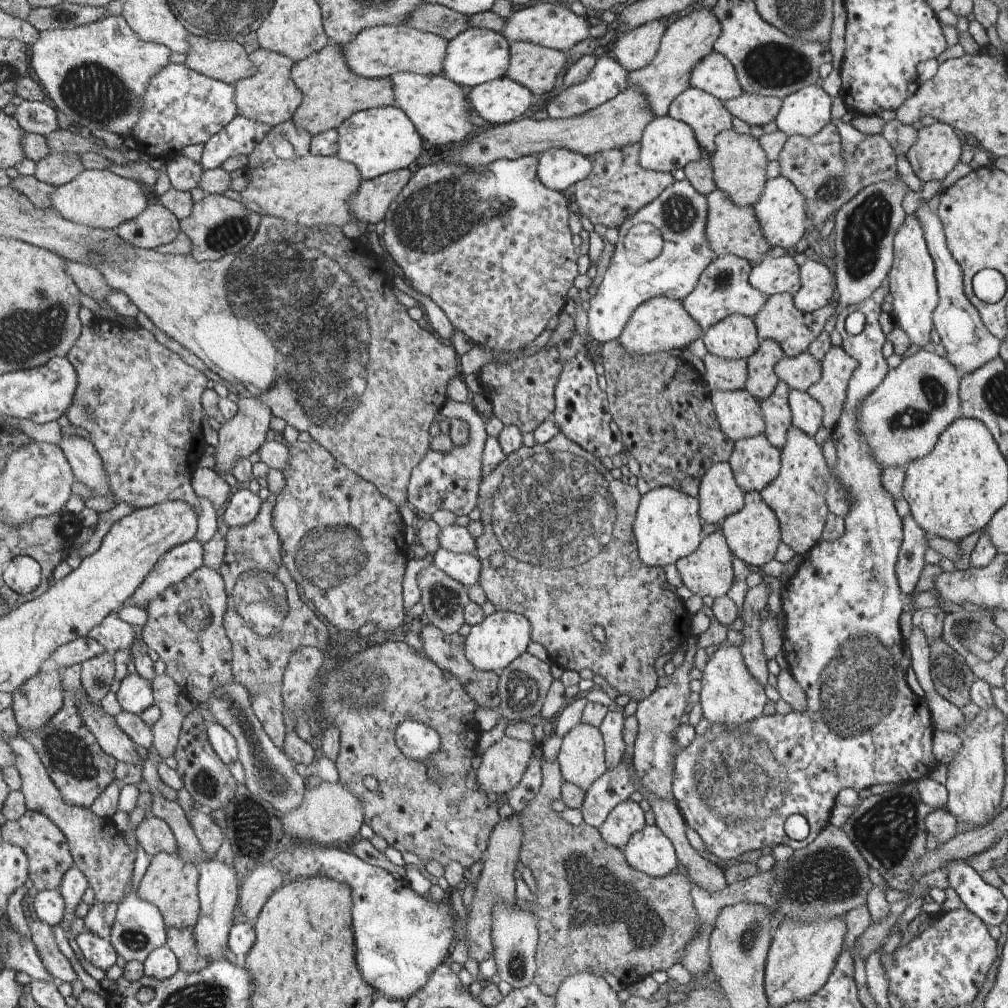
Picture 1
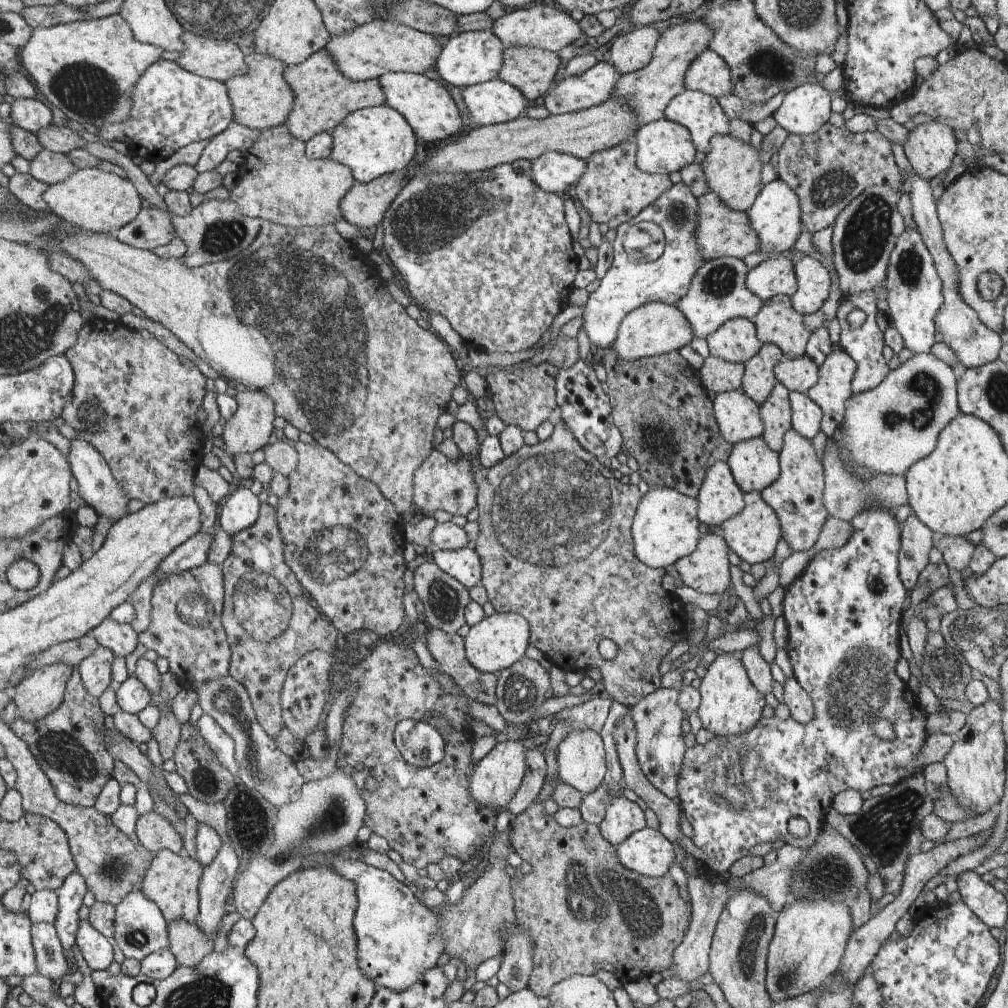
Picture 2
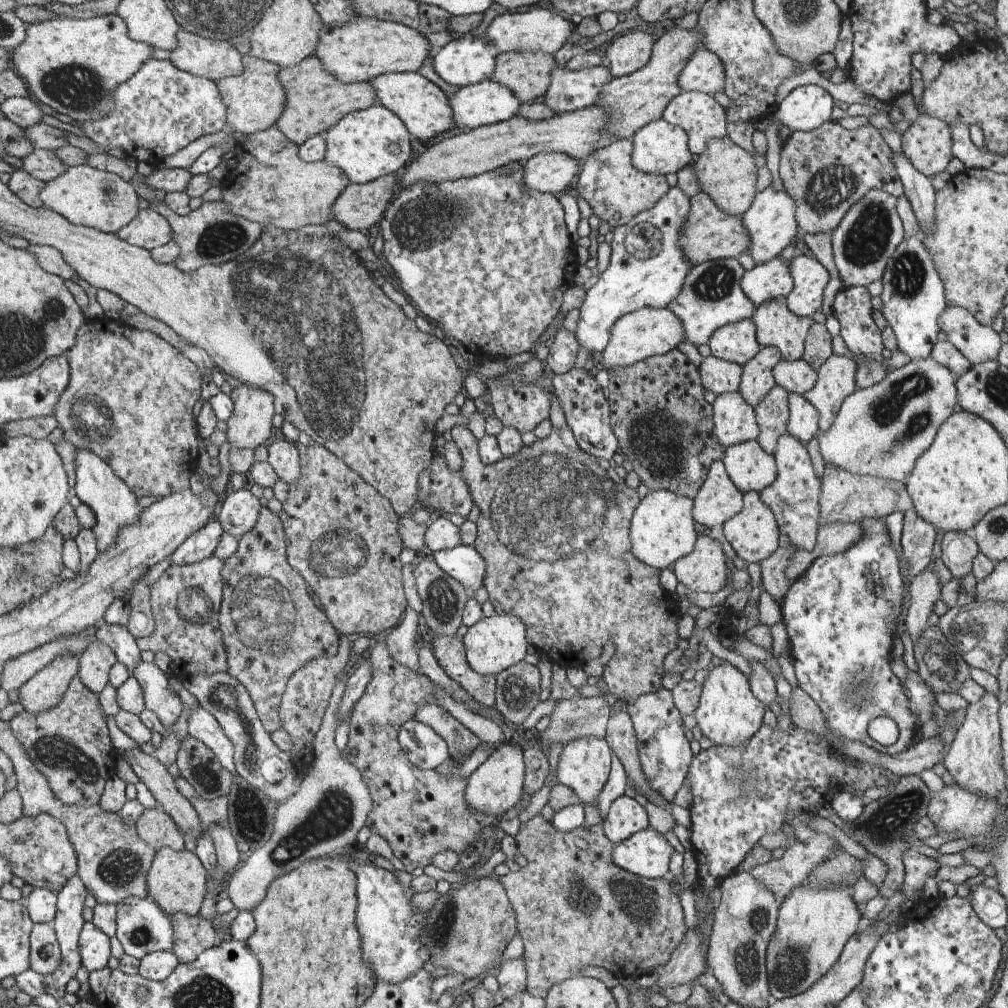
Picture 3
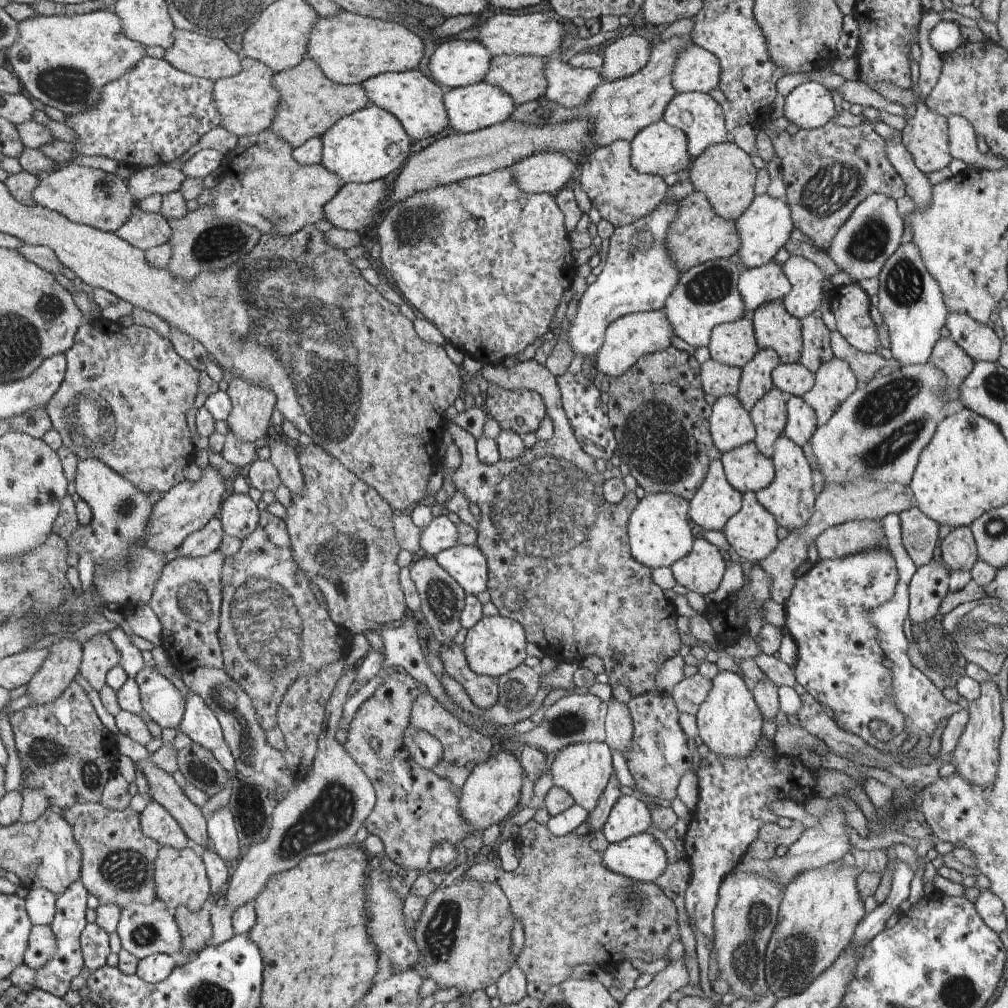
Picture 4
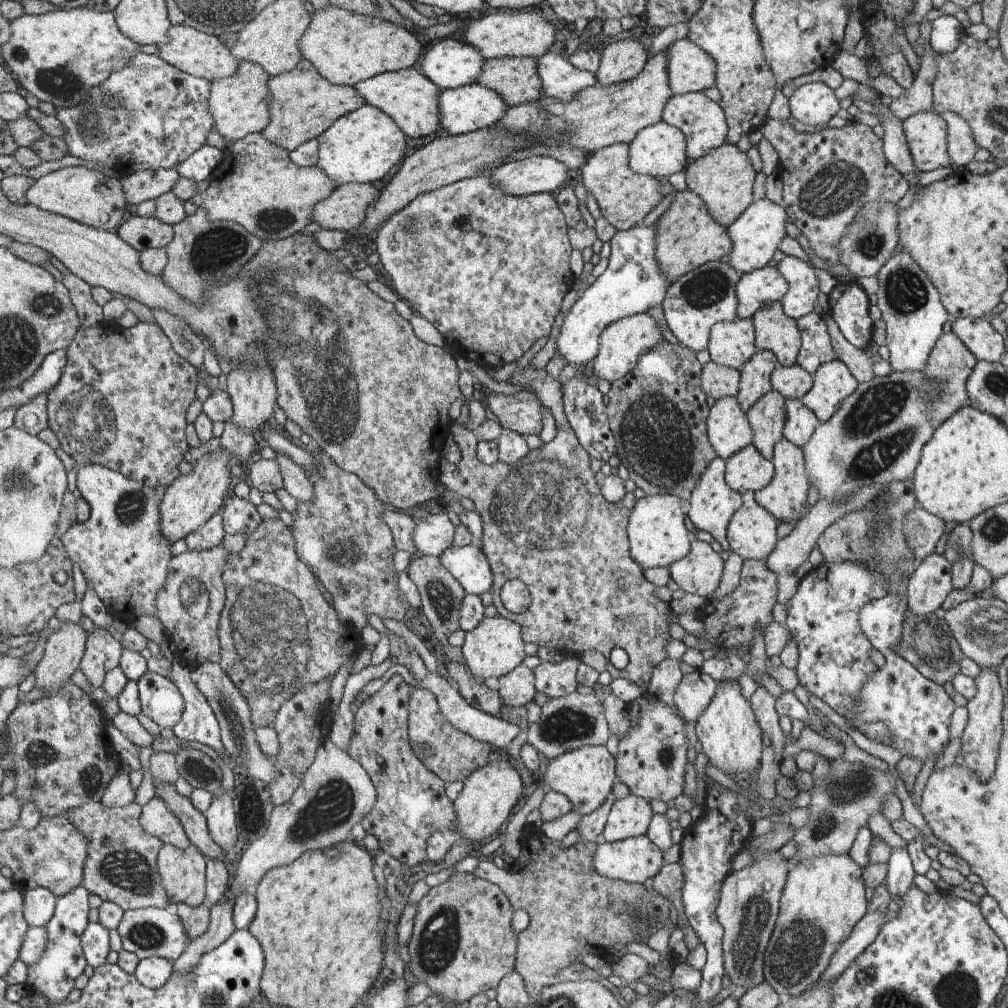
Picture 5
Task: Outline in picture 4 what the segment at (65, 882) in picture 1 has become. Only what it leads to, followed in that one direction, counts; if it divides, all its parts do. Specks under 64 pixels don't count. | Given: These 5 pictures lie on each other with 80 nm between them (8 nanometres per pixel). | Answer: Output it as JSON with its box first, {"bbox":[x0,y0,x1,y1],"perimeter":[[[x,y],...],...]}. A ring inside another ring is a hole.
{"bbox":[33,881,87,998],"perimeter":[[[75,881],[73,885],[63,890],[62,894],[57,895],[54,901],[54,916],[49,926],[55,938],[55,952],[43,964],[43,968],[34,971],[35,976],[33,976],[35,978],[33,988],[51,994],[53,997],[62,998],[69,988],[71,978],[75,978],[83,968],[81,952],[79,952],[79,934],[82,934],[85,926],[85,898],[87,898],[85,890],[80,881]]]}

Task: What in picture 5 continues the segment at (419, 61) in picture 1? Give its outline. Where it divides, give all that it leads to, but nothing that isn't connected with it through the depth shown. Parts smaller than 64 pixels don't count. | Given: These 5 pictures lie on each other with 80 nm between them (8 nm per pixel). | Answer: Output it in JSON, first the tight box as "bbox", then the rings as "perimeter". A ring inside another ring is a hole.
{"bbox":[299,6,422,86],"perimeter":[[[335,6],[315,10],[299,42],[299,54],[315,66],[318,74],[337,86],[355,86],[360,81],[390,71],[412,68],[422,52],[411,32],[379,17],[357,14]]]}

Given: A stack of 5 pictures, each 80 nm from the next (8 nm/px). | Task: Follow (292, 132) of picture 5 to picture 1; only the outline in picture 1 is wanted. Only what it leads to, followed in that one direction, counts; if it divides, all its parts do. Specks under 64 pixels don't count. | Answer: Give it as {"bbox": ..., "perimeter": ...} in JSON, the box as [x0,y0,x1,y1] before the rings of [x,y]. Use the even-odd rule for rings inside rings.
{"bbox":[290,42,394,137],"perimeter":[[[330,42],[318,53],[291,66],[291,82],[302,94],[302,105],[295,110],[290,121],[295,128],[307,130],[312,137],[327,130],[336,130],[355,112],[390,106],[394,102],[389,77],[367,79],[355,76],[347,68],[339,48],[339,45]]]}

